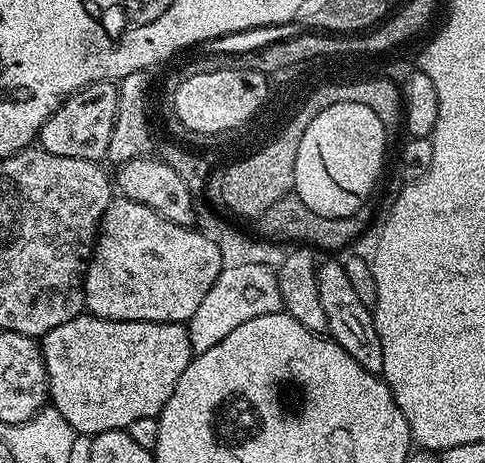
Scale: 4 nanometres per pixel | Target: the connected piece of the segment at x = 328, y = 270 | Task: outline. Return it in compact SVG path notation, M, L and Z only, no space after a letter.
M338 258L323 259L318 266L316 286L320 290L324 315L328 318L329 339L335 340L345 352L352 354L352 358L356 358L356 362L360 362L364 370L381 373L384 366L384 346L380 346L380 334L376 334L374 314L371 305L360 302L356 290L352 290L345 263Z

